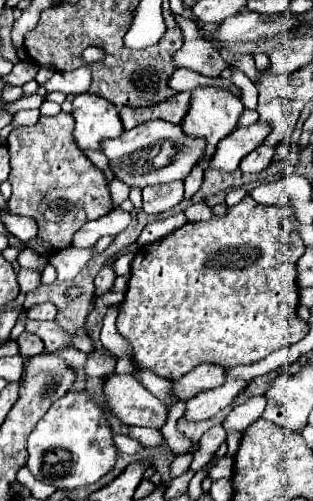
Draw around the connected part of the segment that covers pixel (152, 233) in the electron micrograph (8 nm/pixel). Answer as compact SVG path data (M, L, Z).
M183 212L168 217L166 220L156 220L156 222L148 224L144 228L144 232L138 238L138 244L146 246L146 244L152 244L152 242L158 242L158 240L162 240L164 236L168 236L170 232L180 228L185 223L187 223L187 220Z

